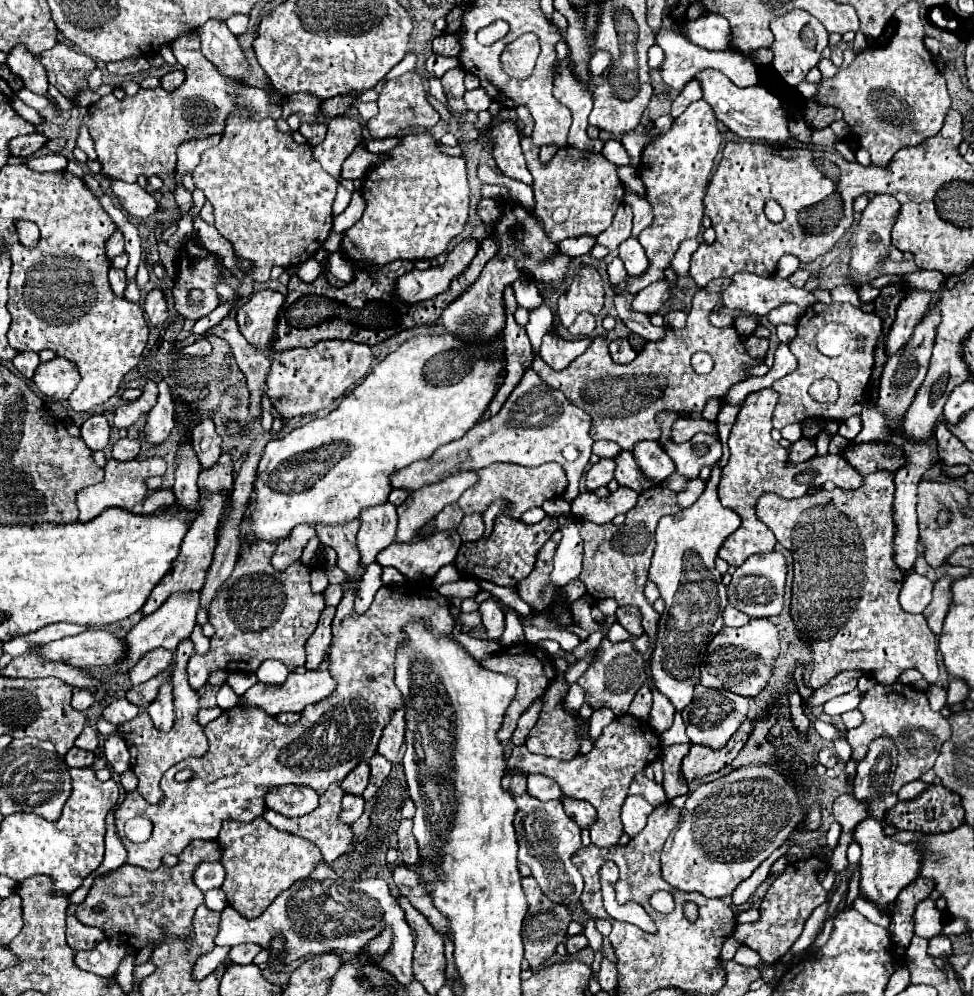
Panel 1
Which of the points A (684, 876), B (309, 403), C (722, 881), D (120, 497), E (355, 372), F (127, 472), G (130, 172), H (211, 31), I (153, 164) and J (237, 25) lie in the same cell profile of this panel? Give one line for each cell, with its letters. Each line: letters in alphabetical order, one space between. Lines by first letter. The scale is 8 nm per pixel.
A C
B E
D F
G I
H
J

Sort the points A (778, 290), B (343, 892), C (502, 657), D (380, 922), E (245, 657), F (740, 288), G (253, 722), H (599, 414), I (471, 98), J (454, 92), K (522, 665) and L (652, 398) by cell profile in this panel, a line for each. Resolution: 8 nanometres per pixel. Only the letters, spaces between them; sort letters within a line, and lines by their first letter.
A F
B D
C K
E
G
H L
I
J

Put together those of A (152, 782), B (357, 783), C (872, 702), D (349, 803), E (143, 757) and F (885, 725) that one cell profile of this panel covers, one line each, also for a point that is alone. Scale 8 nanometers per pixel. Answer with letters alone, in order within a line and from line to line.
A E
B
C F
D

